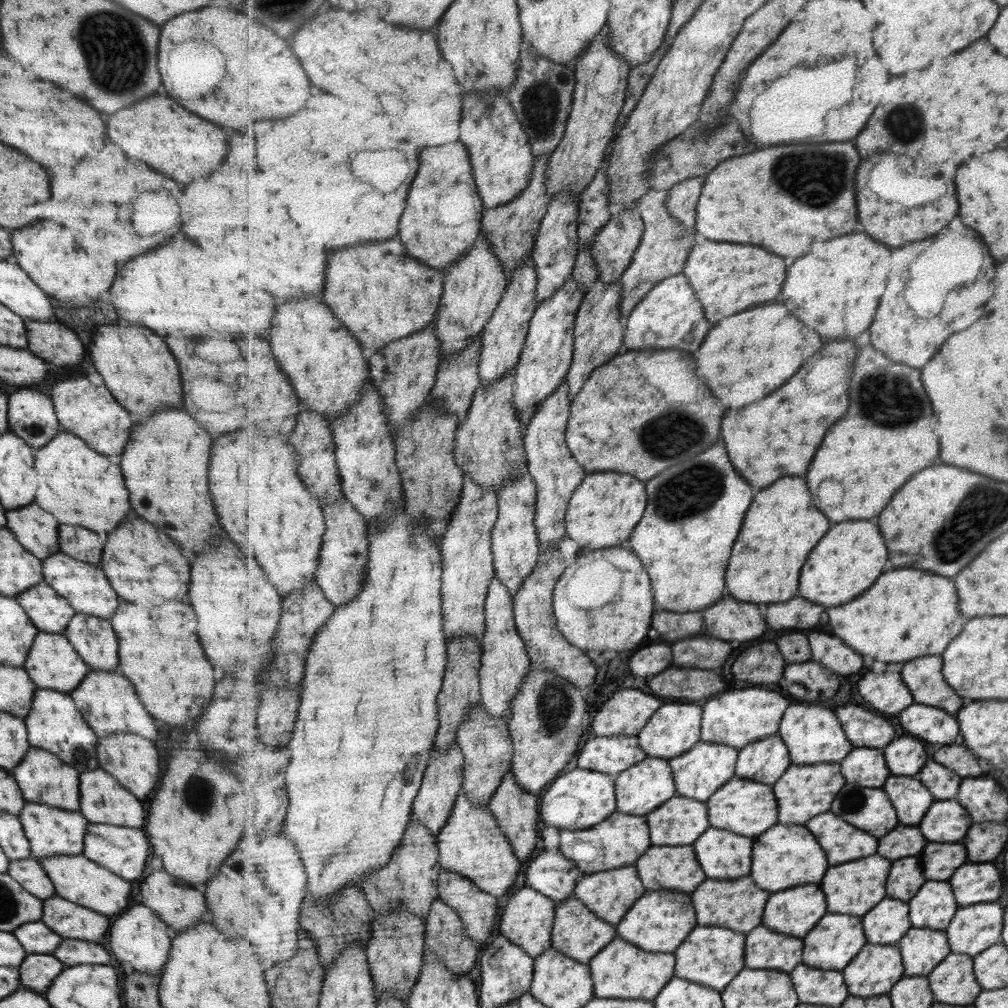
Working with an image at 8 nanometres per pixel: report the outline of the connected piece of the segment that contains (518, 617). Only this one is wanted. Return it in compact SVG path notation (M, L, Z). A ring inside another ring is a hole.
M558 546L543 550L533 574L525 580L515 596L514 617L518 631L526 641L532 664L550 668L552 672L557 672L559 676L571 680L571 684L585 688L595 682L595 678L599 674L597 666L593 662L589 662L589 656L581 648L575 648L570 641L565 640L565 635L557 630L557 620L555 620L555 612L553 612L553 590L557 586L557 580L565 572L565 568L567 566L563 562L563 554Z

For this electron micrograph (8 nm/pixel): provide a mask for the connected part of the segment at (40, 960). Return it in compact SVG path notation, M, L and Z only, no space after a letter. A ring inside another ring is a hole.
M31 954L24 956L18 966L19 985L31 988L33 992L45 994L51 980L63 970L63 966L53 956Z

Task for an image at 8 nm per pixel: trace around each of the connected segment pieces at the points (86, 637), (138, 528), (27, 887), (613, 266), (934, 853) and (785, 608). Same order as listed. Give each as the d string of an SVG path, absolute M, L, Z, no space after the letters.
M74 614L63 635L90 669L103 672L117 670L117 639L109 621Z
M127 518L115 532L109 532L101 554L101 568L113 592L125 602L163 604L163 600L179 600L181 604L187 604L189 564L165 534L141 518Z
M34 859L10 861L6 874L17 882L25 892L39 898L39 900L45 900L45 898L53 896L51 882L45 876L45 871Z
M635 206L625 208L611 217L611 220L596 234L592 242L592 253L597 260L600 276L606 284L612 281L619 281L627 267L630 266L634 259L635 252L638 251L642 243L642 236L646 230L646 224L642 219L642 213Z
M929 842L920 858L923 858L928 880L950 882L957 868L968 863L967 856L966 845Z
M797 596L795 600L783 604L771 604L767 610L767 622L777 630L781 628L805 630L819 624L823 612L825 612L823 606L817 606L811 600Z

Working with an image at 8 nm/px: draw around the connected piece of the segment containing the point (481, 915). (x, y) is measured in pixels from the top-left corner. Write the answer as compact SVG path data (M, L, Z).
M442 869L438 881L439 899L455 908L463 923L466 935L475 938L483 949L487 938L492 938L495 920L499 914L499 898L483 892L475 882L459 872Z

